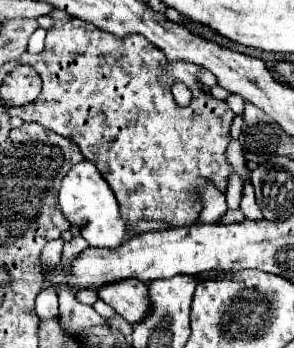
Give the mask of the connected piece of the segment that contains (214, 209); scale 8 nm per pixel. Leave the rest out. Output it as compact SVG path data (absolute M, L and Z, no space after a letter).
M206 183L206 187L202 187L202 191L198 191L198 197L202 199L202 205L204 205L200 223L220 223L220 219L228 211L224 193L218 191L218 187L210 187L210 183Z

